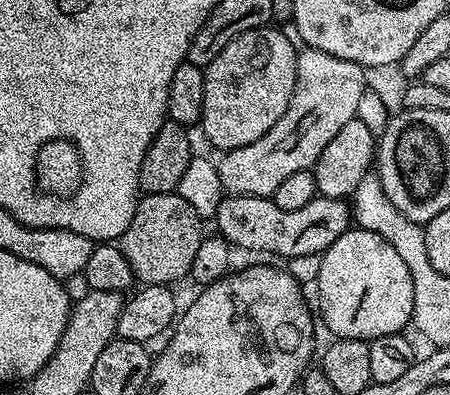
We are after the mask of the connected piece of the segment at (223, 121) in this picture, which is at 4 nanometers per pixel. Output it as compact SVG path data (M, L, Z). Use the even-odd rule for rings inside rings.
M279 27L237 35L203 69L205 103L201 126L208 143L218 151L245 147L261 139L289 107L297 79L296 42L275 28Z

